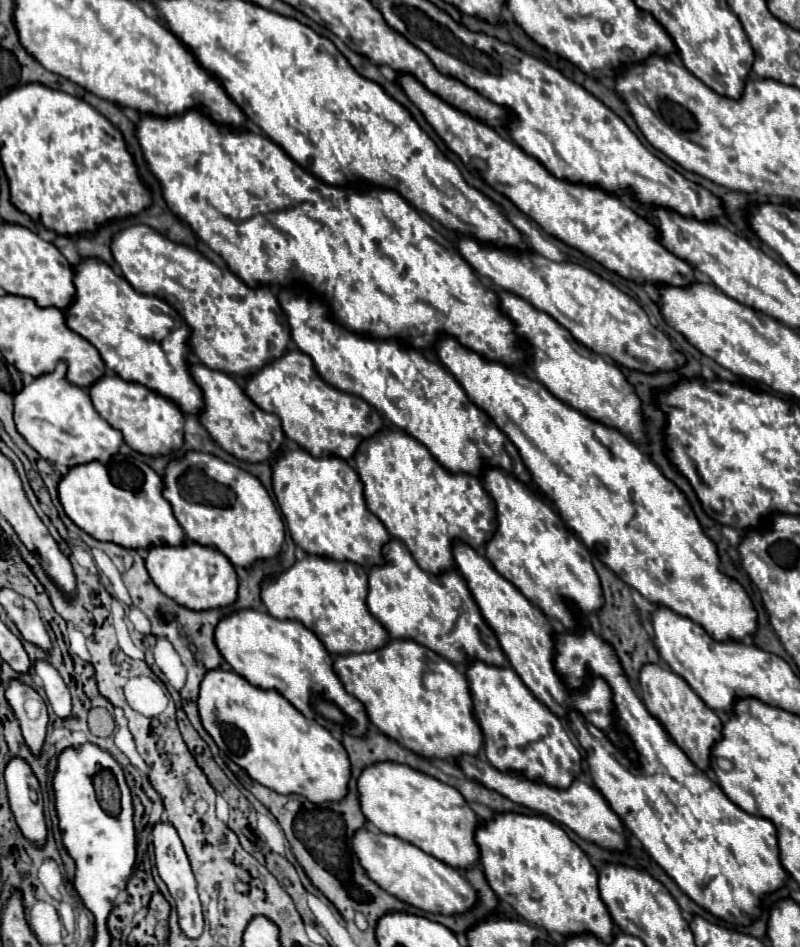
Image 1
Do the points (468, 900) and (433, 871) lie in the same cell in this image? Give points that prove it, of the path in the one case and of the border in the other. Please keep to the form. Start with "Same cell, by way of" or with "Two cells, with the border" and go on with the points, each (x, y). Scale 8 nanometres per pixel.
Same cell, by way of (467, 904), (442, 888)

